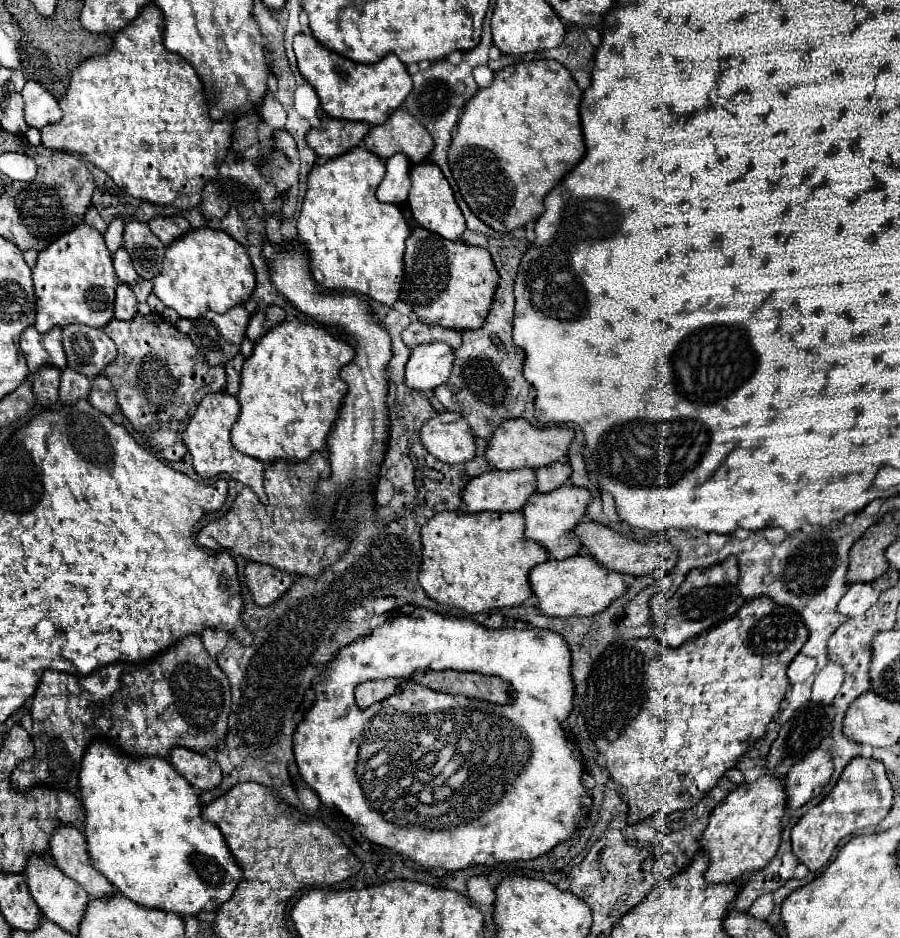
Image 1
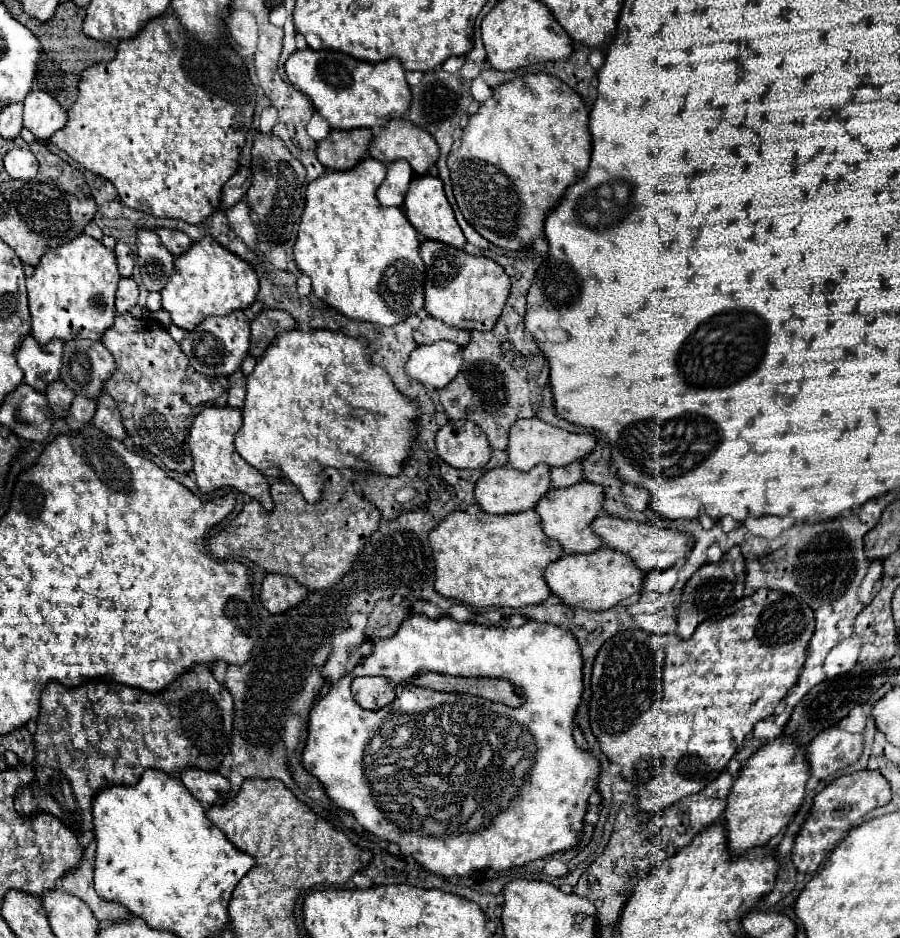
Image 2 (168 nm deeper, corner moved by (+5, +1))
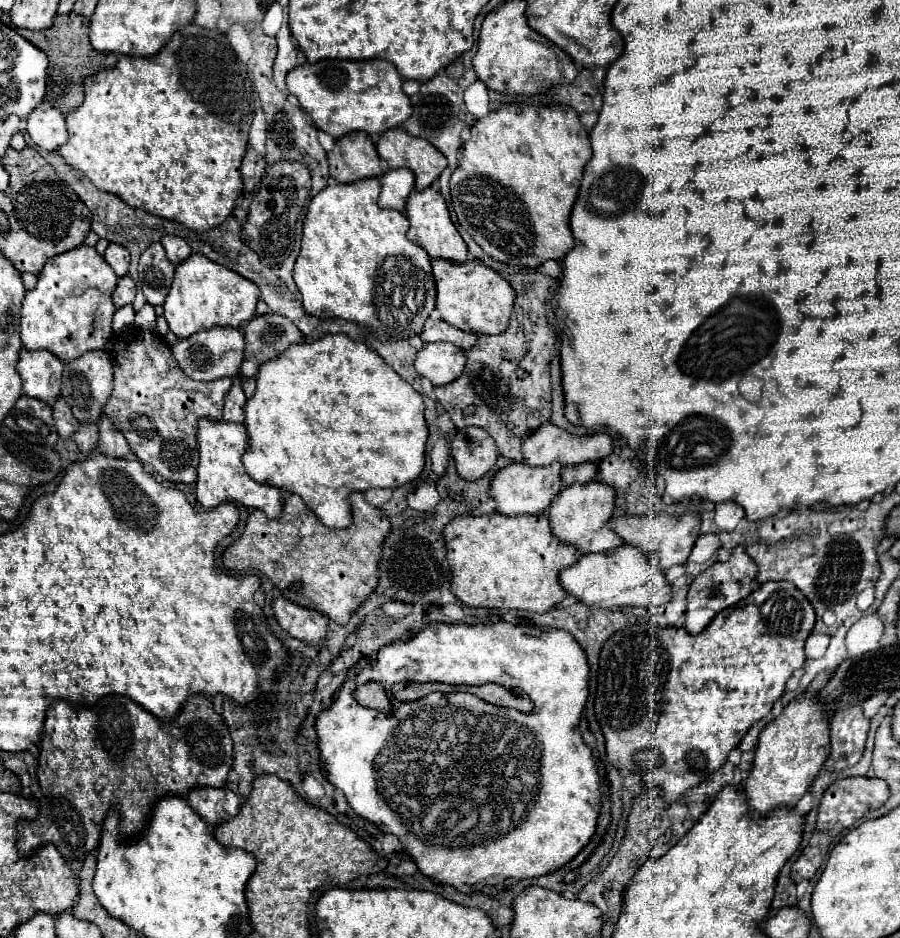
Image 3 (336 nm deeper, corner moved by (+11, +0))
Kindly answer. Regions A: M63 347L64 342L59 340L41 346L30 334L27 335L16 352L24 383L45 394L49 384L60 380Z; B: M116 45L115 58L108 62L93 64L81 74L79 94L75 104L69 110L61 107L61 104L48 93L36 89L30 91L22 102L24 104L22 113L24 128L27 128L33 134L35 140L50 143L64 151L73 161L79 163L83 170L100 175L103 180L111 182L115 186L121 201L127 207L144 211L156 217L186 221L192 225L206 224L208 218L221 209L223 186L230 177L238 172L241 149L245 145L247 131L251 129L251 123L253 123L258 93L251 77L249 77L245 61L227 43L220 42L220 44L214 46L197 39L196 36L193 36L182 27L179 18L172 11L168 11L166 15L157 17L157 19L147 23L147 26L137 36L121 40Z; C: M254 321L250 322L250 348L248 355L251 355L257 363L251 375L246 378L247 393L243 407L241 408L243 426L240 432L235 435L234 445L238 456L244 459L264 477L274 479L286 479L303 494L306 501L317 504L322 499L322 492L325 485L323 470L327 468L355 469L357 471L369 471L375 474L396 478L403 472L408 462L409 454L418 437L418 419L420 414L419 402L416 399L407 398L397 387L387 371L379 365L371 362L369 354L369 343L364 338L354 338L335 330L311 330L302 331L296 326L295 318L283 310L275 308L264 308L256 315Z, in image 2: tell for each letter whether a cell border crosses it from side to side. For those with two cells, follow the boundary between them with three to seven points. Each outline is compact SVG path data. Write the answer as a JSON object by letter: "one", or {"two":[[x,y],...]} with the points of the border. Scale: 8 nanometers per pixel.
{"A":"one","B":{"two":[[66,110],[66,122],[46,142]]},"C":{"two":[[296,328],[282,333],[258,360]]}}

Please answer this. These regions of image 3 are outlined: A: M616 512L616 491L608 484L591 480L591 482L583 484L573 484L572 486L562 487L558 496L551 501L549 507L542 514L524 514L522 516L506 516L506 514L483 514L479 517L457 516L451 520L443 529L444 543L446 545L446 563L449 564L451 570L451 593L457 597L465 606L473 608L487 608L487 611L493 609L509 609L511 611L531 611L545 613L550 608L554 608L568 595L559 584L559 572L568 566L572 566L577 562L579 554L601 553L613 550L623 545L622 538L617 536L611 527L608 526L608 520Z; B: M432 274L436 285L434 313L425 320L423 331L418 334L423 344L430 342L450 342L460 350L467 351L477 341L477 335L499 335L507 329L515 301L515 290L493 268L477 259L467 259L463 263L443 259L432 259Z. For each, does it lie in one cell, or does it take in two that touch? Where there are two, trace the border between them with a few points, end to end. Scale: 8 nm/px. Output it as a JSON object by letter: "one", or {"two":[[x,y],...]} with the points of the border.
{"A":{"two":[[544,512],[551,533],[571,545],[578,554]]},"B":{"two":[[435,311],[448,323],[465,331],[473,332],[476,335]]}}

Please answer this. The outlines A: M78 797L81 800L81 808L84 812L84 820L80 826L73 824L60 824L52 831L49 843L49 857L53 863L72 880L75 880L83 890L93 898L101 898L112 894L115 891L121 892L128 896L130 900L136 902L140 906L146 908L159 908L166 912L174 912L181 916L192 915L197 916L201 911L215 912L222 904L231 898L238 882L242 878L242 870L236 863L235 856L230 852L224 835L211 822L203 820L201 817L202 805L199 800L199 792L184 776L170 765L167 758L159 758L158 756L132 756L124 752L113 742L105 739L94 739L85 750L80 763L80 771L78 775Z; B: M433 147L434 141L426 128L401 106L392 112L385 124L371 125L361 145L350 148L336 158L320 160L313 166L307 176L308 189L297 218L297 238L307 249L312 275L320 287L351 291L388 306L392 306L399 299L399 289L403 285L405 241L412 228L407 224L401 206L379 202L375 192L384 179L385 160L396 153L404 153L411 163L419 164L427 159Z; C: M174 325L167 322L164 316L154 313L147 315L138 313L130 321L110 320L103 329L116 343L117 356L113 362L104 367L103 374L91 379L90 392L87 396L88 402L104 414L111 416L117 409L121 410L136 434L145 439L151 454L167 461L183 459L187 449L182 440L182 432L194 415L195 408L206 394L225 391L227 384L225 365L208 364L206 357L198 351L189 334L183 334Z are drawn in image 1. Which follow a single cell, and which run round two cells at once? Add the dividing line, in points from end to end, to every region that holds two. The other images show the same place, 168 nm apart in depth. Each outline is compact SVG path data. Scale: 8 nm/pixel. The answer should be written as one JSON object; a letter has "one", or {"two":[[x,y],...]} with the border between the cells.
{"A":{"two":[[79,826],[78,828],[86,843],[86,851],[90,863],[109,881],[115,890]]},"B":{"two":[[361,144],[373,153],[384,161]]},"C":{"two":[[102,375],[112,385],[119,408]]}}

